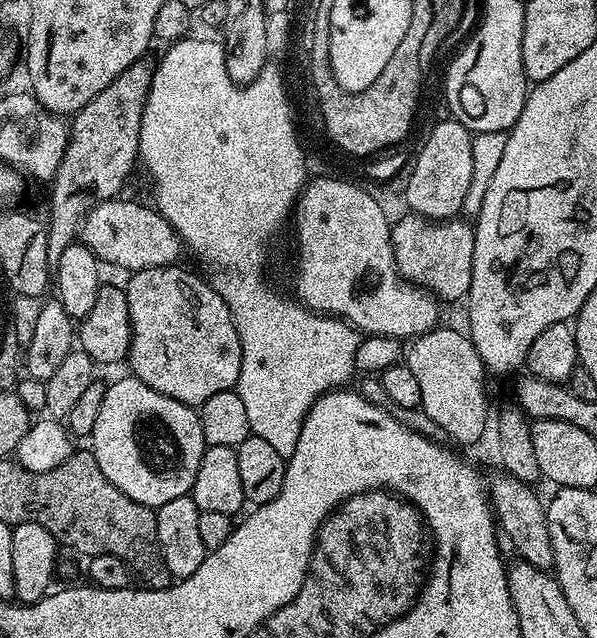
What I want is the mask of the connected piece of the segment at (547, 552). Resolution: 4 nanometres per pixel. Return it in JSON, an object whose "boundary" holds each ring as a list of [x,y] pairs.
{"boundary":[[[499,474],[487,485],[486,491],[490,497],[490,507],[499,531],[508,535],[510,543],[516,547],[516,552],[523,563],[542,568],[551,569],[554,565],[554,546],[550,538],[548,525],[548,510],[545,501],[539,500],[531,485],[524,484],[518,478],[507,474]]]}

